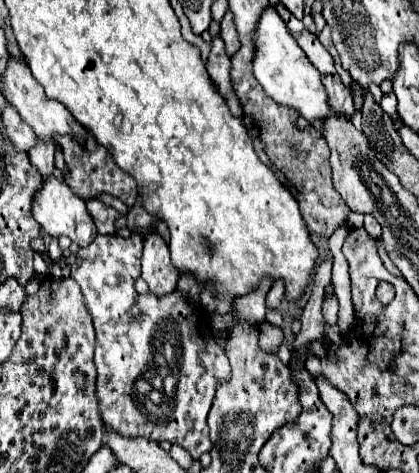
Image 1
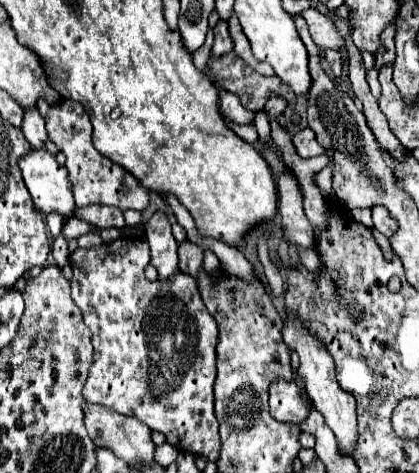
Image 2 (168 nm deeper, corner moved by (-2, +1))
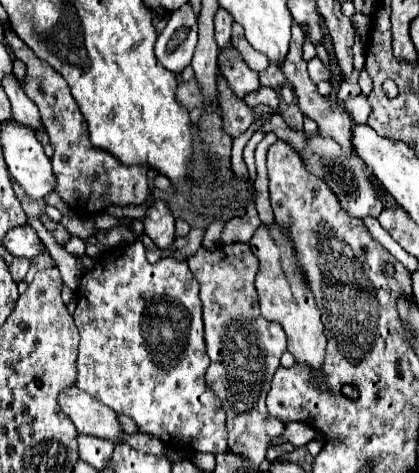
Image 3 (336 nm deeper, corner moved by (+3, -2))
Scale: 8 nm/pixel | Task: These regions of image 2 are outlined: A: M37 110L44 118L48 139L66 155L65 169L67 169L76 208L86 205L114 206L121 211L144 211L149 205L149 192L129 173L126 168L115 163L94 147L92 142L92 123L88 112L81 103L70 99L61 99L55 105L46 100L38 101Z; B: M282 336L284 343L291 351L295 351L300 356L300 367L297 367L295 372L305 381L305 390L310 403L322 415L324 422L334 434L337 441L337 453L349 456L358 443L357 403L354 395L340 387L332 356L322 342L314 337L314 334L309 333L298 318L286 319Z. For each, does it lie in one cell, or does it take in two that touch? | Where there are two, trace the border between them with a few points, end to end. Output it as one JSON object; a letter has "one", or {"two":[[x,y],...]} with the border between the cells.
{"A":"one","B":"one"}

